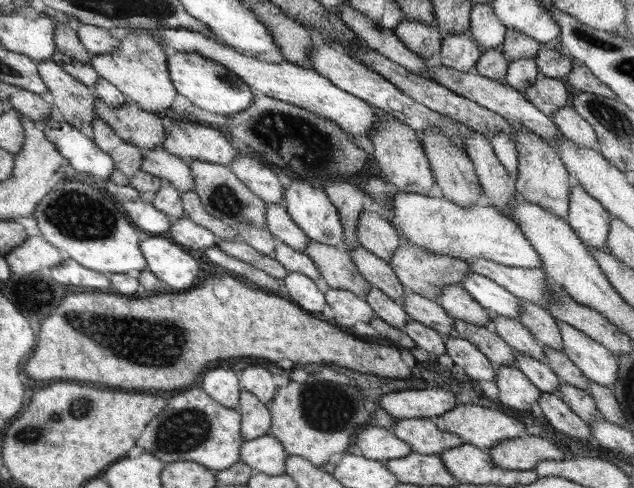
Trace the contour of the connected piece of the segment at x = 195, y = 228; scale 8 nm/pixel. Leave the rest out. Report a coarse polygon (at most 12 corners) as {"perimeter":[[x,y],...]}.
{"perimeter":[[175,219],[168,239],[187,249],[217,246],[219,238],[193,219]]}

